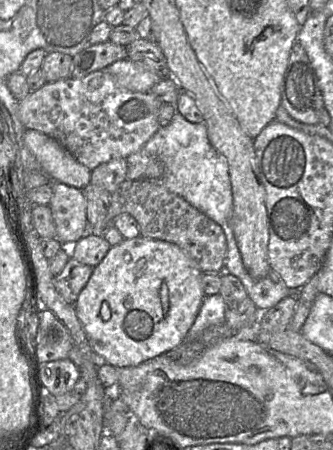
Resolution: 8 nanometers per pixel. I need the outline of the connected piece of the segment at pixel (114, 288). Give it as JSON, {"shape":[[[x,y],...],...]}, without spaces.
{"shape":[[[139,235],[111,246],[102,261],[93,268],[92,275],[73,304],[92,350],[114,367],[130,367],[180,346],[186,340],[206,296],[201,284],[202,274],[197,264],[171,242]]]}

